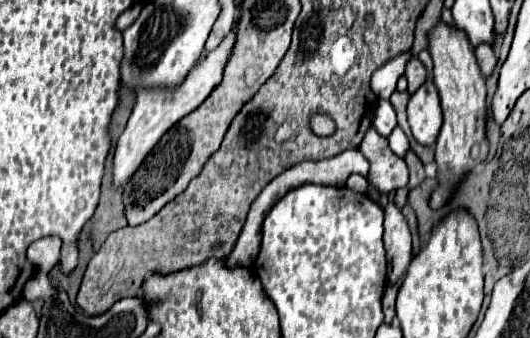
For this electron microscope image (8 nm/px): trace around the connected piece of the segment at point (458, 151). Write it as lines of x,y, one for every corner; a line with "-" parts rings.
438,21
428,31
428,51
434,61
434,85
440,93
440,103
444,111
444,123
436,141
436,165
440,187
432,193
430,207
440,207
448,201
452,187
462,179
462,175
484,161
488,153
488,143
484,135
486,123
486,85
480,67
474,57
474,49
466,39
466,33
456,25

